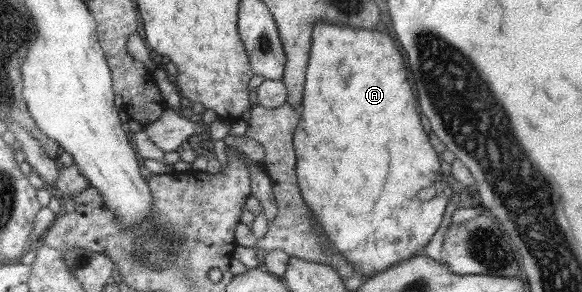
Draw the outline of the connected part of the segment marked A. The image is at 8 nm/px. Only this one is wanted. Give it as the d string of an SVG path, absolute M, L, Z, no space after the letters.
M316 21L311 32L311 52L310 60L307 62L306 80L303 82L303 104L299 110L300 120L292 140L292 147L295 153L295 173L300 196L306 207L310 209L310 221L314 221L312 227L320 233L322 237L322 248L334 249L336 253L342 255L356 272L360 275L372 276L376 271L387 269L390 265L404 261L414 255L420 255L428 240L432 238L436 226L442 220L444 206L449 202L452 190L446 176L440 174L440 164L436 152L430 148L426 132L420 128L420 116L416 112L416 100L412 98L410 84L406 82L406 68L400 52L392 44L392 40L386 34L380 32L370 32L370 30L356 30L340 24L330 22Z

